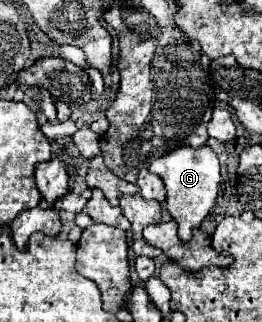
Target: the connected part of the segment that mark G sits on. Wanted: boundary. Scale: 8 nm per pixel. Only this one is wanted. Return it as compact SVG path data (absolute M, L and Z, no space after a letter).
M179 146L177 150L171 150L169 154L153 160L149 170L165 182L167 208L169 208L173 220L179 224L179 238L189 240L191 232L201 226L203 218L213 208L217 192L219 192L221 176L219 176L217 154L209 146L201 146L201 148Z

